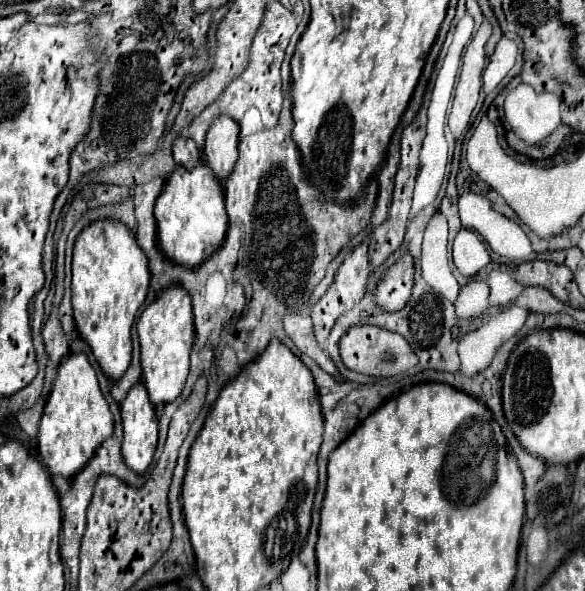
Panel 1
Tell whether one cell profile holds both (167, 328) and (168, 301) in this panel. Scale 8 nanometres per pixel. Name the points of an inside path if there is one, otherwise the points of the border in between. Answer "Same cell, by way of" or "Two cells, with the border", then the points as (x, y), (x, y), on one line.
Same cell, by way of (168, 315)

